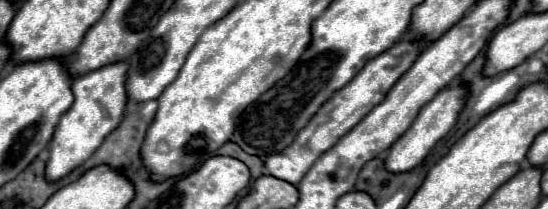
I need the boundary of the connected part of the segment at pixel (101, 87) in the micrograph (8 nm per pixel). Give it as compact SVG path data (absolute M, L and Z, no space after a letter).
M117 62L117 66L103 66L97 74L89 74L89 78L73 78L71 82L73 104L61 116L55 126L49 158L45 164L45 180L57 182L65 178L71 170L81 166L109 136L121 122L125 110L125 62Z

